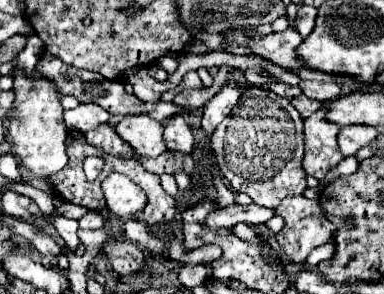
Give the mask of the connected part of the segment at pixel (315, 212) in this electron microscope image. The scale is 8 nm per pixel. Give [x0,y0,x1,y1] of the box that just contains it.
[275,195,335,263]

